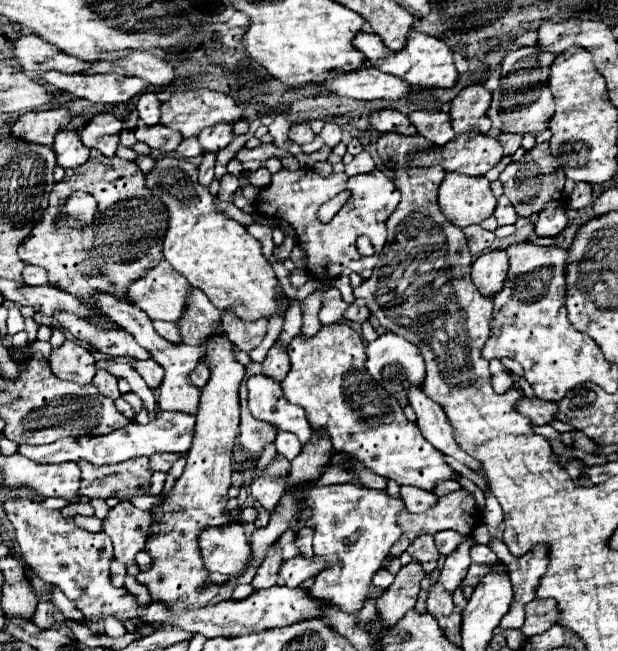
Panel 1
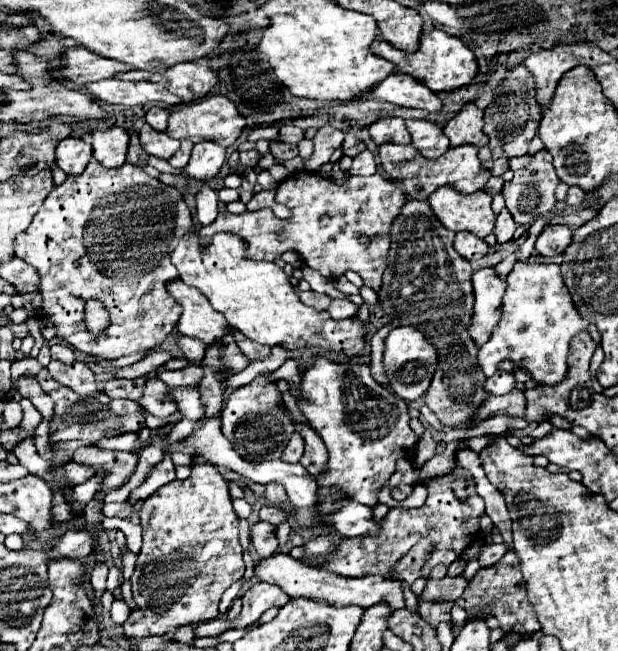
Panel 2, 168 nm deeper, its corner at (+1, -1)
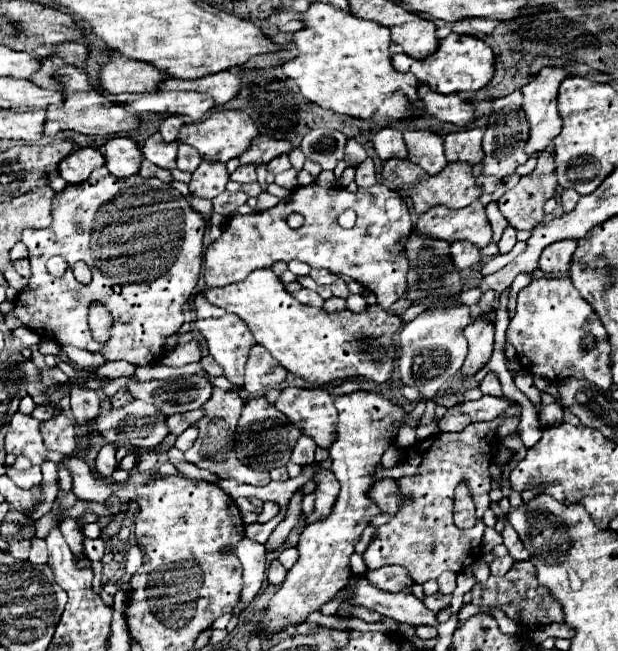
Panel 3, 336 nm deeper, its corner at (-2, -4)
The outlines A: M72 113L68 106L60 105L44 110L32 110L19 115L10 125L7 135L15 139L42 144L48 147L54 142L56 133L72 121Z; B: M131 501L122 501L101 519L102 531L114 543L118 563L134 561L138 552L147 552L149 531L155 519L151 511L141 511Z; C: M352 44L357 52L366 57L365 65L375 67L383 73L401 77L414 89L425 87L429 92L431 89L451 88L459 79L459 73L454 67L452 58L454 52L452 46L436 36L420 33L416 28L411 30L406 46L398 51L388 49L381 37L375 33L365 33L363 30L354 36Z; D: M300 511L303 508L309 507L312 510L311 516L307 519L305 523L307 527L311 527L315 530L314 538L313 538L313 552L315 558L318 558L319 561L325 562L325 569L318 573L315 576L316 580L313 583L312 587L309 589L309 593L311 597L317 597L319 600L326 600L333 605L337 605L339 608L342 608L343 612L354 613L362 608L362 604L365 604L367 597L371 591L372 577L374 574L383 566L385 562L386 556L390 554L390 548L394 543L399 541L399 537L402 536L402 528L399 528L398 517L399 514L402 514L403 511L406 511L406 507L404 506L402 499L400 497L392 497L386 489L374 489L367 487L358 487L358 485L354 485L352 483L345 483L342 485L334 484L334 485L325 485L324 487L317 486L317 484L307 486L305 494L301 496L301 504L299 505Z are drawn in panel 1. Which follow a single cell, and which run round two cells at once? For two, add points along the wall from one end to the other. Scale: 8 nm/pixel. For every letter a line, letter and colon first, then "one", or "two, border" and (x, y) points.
A: one
B: one
C: one
D: one

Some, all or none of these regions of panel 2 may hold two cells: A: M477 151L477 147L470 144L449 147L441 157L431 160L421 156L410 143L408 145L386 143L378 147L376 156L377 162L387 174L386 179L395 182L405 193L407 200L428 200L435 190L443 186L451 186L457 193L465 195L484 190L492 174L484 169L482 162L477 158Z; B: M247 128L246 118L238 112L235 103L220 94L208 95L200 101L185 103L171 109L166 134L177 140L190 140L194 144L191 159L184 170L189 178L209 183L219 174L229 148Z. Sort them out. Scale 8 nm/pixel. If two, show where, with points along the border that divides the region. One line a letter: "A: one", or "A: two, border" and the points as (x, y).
A: one
B: two, border (194, 145), (198, 141), (211, 140), (216, 141), (224, 148)

